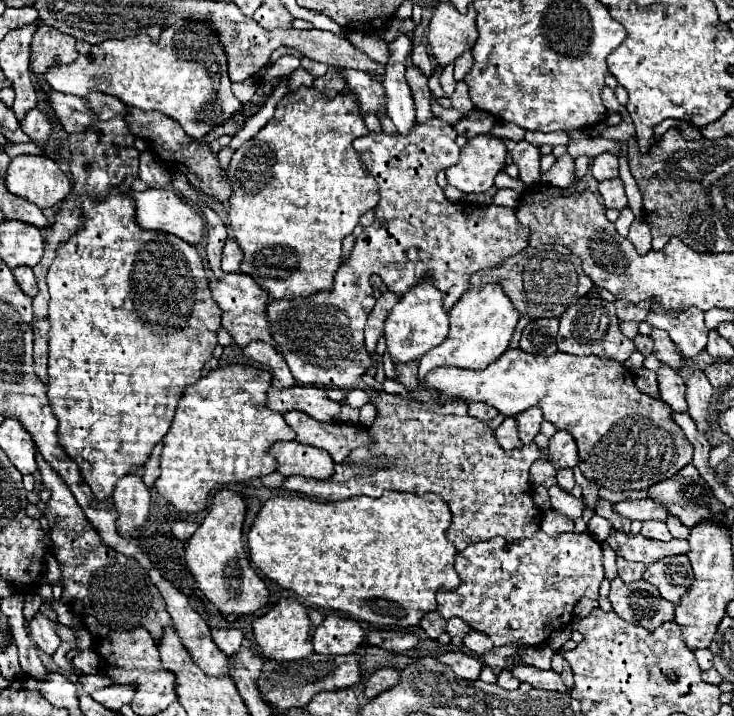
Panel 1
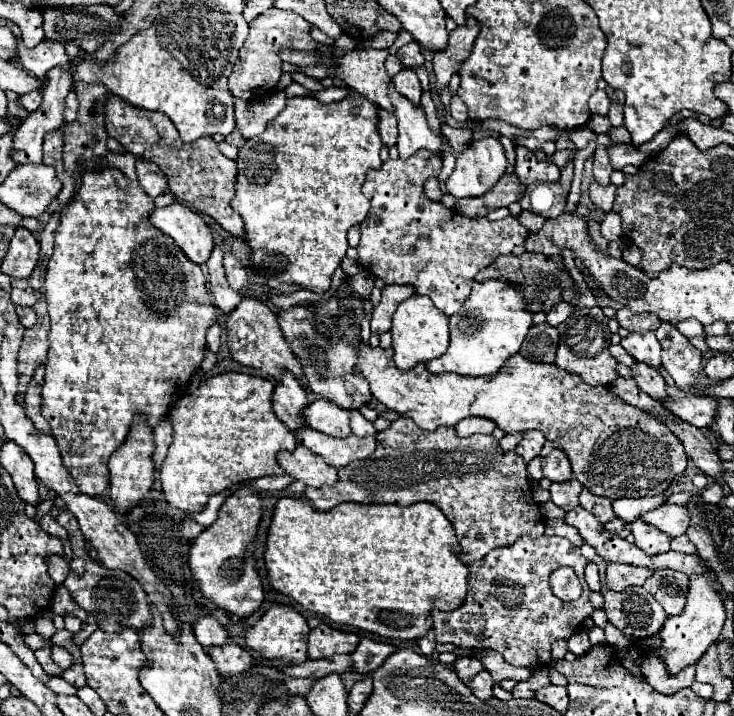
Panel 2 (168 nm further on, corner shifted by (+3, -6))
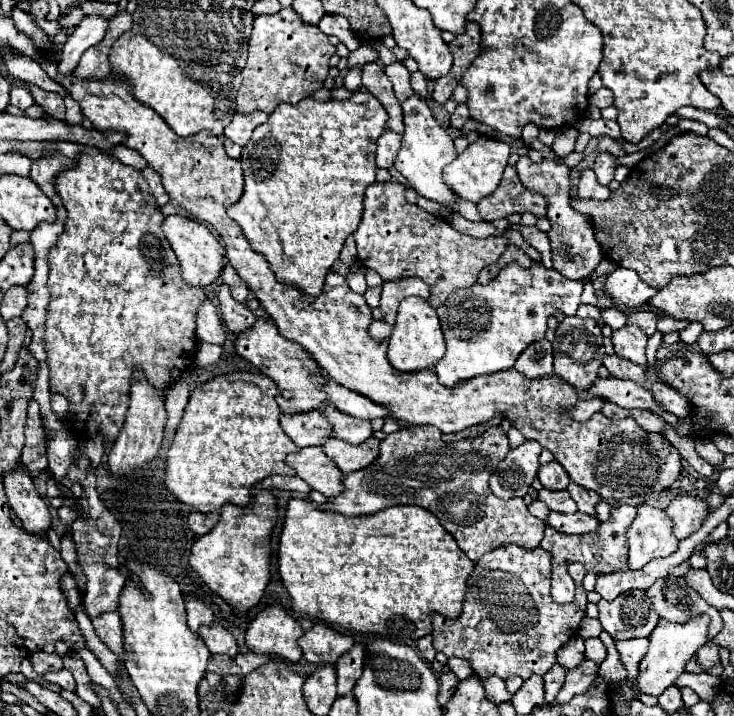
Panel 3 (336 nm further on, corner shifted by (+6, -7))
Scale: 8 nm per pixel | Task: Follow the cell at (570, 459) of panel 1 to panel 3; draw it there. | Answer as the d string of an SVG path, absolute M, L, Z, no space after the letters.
M549 462L549 464L543 464L539 468L539 480L543 484L543 488L549 488L549 490L565 490L567 484L569 484L569 476L567 472L563 470L563 466L559 462Z

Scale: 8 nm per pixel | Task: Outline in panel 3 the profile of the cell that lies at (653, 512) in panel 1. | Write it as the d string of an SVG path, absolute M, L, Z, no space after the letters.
M677 496L669 506L667 506L667 516L673 522L673 532L679 540L691 536L697 532L709 514L709 508L705 500L693 498L693 496Z

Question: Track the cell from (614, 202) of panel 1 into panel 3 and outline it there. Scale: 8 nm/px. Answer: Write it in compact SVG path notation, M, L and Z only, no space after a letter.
M583 170L581 180L579 180L579 198L585 200L607 200L611 196L611 190L607 186L601 186L595 178L593 170Z

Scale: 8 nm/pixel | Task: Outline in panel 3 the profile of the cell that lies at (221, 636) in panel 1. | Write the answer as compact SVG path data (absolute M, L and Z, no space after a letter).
M187 598L185 600L185 608L187 608L187 624L191 628L191 632L199 632L199 628L211 626L213 624L213 612L207 604L203 604L201 600L195 598Z

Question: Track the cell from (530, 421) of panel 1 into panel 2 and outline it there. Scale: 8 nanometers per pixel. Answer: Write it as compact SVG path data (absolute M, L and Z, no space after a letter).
M526 431L524 433L524 439L520 441L520 445L516 447L516 453L524 459L524 463L528 465L534 457L538 457L540 455L540 449L542 449L542 445L546 443L546 439L544 439L544 435L540 433L540 431Z

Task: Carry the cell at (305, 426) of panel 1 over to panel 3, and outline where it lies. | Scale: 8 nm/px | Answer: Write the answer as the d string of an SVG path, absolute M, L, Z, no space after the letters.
M371 436L363 444L355 446L337 438L327 438L325 444L321 444L321 448L343 474L349 474L365 468L371 460L375 460L375 456L379 454L379 440Z

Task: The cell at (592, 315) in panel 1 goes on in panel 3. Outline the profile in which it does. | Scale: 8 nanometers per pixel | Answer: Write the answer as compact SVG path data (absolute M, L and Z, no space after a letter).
M579 316L565 318L555 330L553 356L555 356L555 374L557 376L571 382L577 390L589 390L593 386L593 382L599 378L597 370L605 358L603 334L601 334L601 326L597 324L597 320L591 320L591 318L583 320Z

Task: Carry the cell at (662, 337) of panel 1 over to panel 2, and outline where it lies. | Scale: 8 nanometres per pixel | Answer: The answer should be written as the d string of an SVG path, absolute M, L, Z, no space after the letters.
M650 331L650 333L628 333L620 345L636 359L636 361L642 361L654 369L660 367L660 343L656 341L656 335Z

